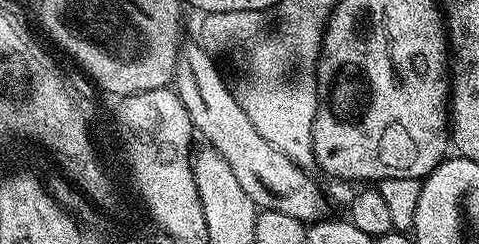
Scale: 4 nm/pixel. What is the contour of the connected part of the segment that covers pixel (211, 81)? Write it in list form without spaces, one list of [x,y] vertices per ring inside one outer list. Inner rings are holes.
[[[191,41],[184,42],[177,53],[177,69],[175,70],[175,78],[173,80],[173,90],[179,94],[181,105],[185,105],[185,113],[189,113],[189,121],[191,122],[192,128],[197,132],[198,138],[200,135],[200,137],[203,138],[202,142],[206,144],[206,146],[212,147],[214,151],[221,153],[221,157],[225,157],[225,161],[229,161],[229,169],[233,169],[233,177],[237,177],[237,182],[241,184],[241,189],[245,189],[245,193],[254,201],[256,208],[264,211],[276,211],[277,213],[289,213],[289,217],[299,219],[305,225],[310,225],[316,221],[322,220],[324,216],[328,214],[328,200],[325,198],[325,195],[325,200],[323,200],[323,195],[319,192],[318,185],[307,176],[308,172],[304,170],[304,168],[298,167],[293,160],[289,157],[285,157],[285,153],[281,153],[281,149],[273,149],[273,145],[269,145],[269,141],[265,141],[265,137],[261,137],[261,133],[257,133],[257,129],[253,129],[253,121],[249,121],[249,113],[245,113],[245,109],[240,105],[236,92],[234,90],[230,91],[230,89],[227,88],[227,83],[223,80],[223,75],[219,72],[218,65],[215,64],[216,56],[208,51],[207,48],[203,46],[202,42],[194,42],[195,43],[191,43]]]

